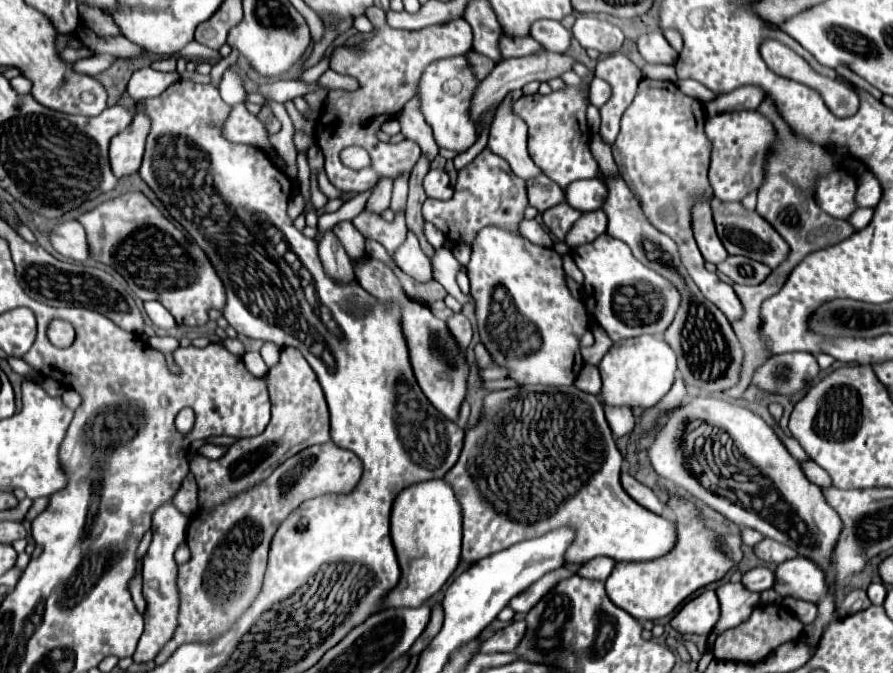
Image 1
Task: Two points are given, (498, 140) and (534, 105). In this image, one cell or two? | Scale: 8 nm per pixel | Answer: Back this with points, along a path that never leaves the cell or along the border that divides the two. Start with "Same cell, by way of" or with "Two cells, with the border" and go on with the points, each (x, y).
Two cells, with the border (521, 94), (520, 98), (514, 101), (512, 111), (514, 115), (522, 118), (525, 124), (527, 124), (529, 156), (541, 168), (544, 175)

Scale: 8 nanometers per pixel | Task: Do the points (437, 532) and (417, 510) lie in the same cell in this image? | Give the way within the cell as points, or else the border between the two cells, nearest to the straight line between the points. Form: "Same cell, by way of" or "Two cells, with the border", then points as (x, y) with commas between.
Same cell, by way of (435, 524), (422, 515)

